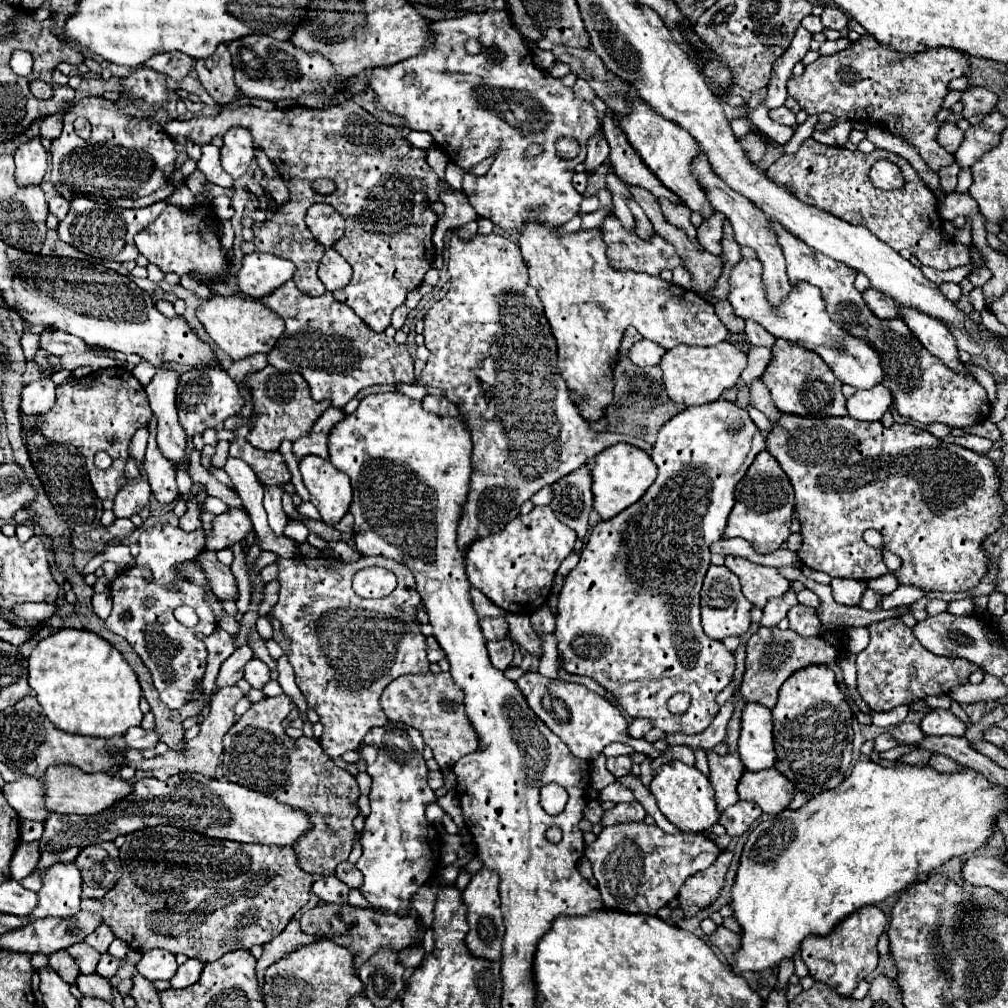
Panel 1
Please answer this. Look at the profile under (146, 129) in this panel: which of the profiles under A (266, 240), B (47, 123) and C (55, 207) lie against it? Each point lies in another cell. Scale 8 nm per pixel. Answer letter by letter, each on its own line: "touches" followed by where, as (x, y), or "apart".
A: touches (168, 134)
B: touches (62, 126)
C: touches (64, 197)

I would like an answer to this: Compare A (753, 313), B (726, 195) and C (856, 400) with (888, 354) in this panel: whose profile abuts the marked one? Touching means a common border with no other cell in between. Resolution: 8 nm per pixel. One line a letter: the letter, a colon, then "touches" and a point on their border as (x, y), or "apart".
A: touches (842, 326)
B: touches (782, 251)
C: touches (890, 392)

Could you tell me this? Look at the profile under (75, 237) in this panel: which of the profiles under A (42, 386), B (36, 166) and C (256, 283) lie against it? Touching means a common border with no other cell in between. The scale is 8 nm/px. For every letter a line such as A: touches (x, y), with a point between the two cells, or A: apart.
A: apart
B: apart
C: apart

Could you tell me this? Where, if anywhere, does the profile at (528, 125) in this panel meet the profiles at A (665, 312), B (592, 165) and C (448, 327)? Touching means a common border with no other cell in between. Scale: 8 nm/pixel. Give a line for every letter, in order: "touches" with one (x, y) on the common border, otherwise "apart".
A: touches (538, 223)
B: touches (587, 144)
C: touches (501, 235)

